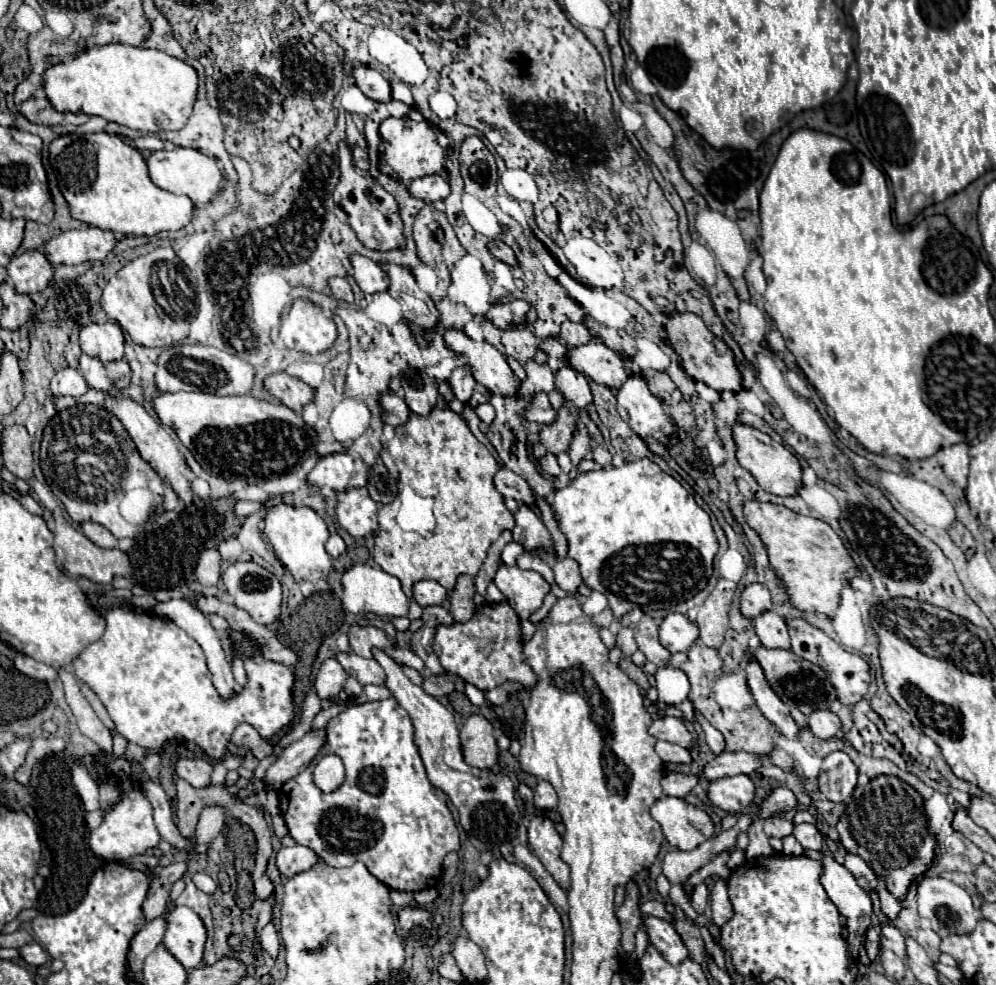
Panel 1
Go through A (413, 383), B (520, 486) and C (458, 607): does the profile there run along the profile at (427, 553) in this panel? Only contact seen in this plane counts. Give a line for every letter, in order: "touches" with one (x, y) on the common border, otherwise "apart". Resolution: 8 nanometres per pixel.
A: touches (420, 414)
B: touches (495, 486)
C: touches (458, 577)

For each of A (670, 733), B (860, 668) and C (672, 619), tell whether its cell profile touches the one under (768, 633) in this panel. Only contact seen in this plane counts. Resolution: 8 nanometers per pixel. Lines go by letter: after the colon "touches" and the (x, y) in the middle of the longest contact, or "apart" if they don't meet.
A: apart
B: touches (789, 635)
C: apart

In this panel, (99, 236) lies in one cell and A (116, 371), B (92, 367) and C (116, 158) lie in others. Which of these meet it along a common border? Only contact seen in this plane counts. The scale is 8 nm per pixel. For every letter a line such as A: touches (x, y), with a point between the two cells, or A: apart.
A: apart
B: apart
C: touches (102, 228)

